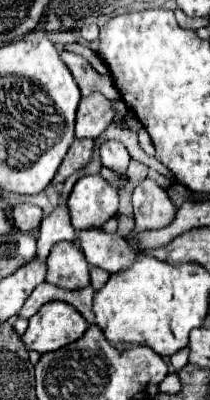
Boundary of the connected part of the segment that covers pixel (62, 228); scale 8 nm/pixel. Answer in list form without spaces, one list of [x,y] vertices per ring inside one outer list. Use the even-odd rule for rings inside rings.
[[[58,203],[54,207],[54,211],[42,219],[40,237],[38,237],[38,257],[46,259],[54,243],[58,243],[58,241],[74,241],[74,239],[76,239],[76,229],[70,223],[68,205]]]

